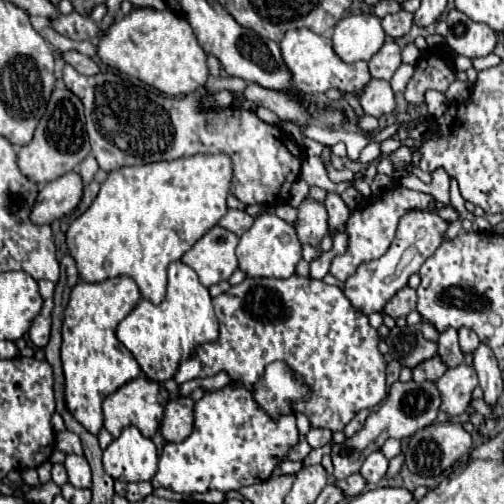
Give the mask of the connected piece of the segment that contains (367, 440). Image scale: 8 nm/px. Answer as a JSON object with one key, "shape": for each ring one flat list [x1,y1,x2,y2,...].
{"shape":[[414,380,412,382,394,382,386,400,378,406,378,410,374,410,366,418,362,428,352,438,346,438,346,442,332,446,330,456,334,462,334,476,338,480,342,480,342,478,348,478,350,474,358,472,362,462,372,452,380,450,388,438,402,440,402,438,412,436,416,430,430,426,436,420,438,412,440,412,440,394,438,394,434,382,422,382,422,384,418,384]]}

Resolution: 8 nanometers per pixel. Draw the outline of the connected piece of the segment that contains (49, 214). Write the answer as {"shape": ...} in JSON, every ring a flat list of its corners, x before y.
{"shape":[[68,172,48,182,46,188,38,192,36,204,30,212,30,220,34,224,52,224,54,220,66,216,82,200,82,190,84,184,78,172]]}

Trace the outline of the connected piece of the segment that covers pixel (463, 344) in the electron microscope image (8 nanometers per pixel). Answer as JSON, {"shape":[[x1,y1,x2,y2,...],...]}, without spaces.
{"shape":[[460,328,458,336,460,336,460,348,464,352,468,352,468,354,472,354,478,348,478,344,480,344,478,336,472,330,468,330,468,328]]}

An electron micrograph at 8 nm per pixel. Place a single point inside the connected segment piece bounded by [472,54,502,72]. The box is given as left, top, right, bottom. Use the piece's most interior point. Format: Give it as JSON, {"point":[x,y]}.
{"point":[491,60]}

